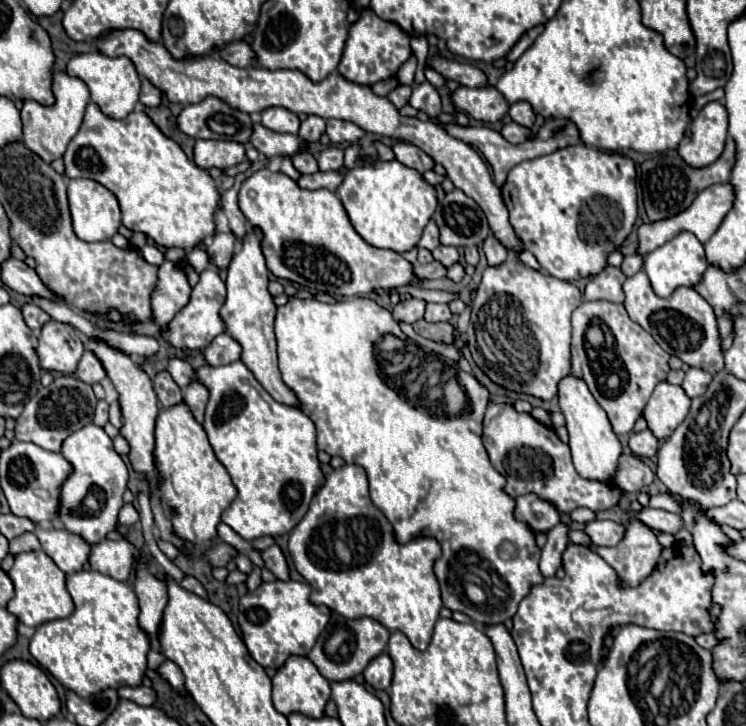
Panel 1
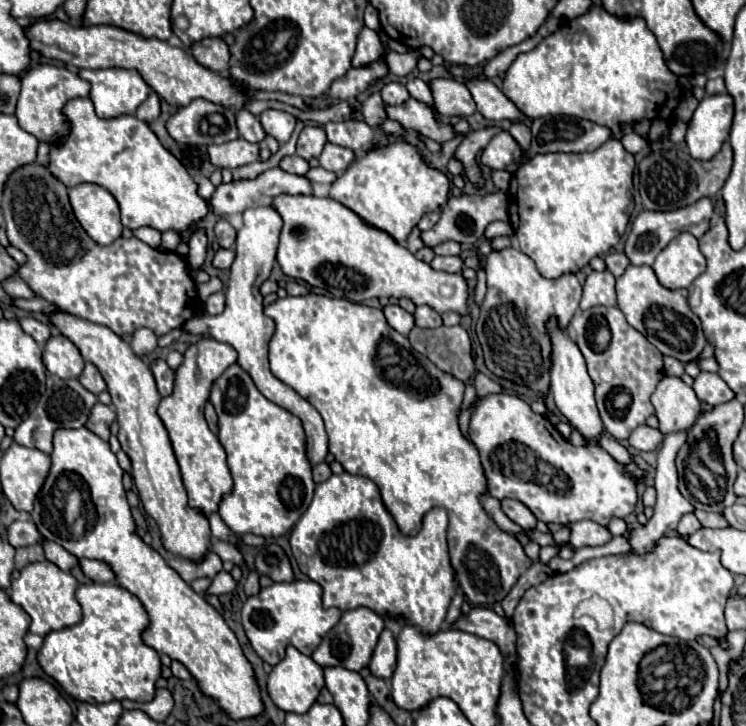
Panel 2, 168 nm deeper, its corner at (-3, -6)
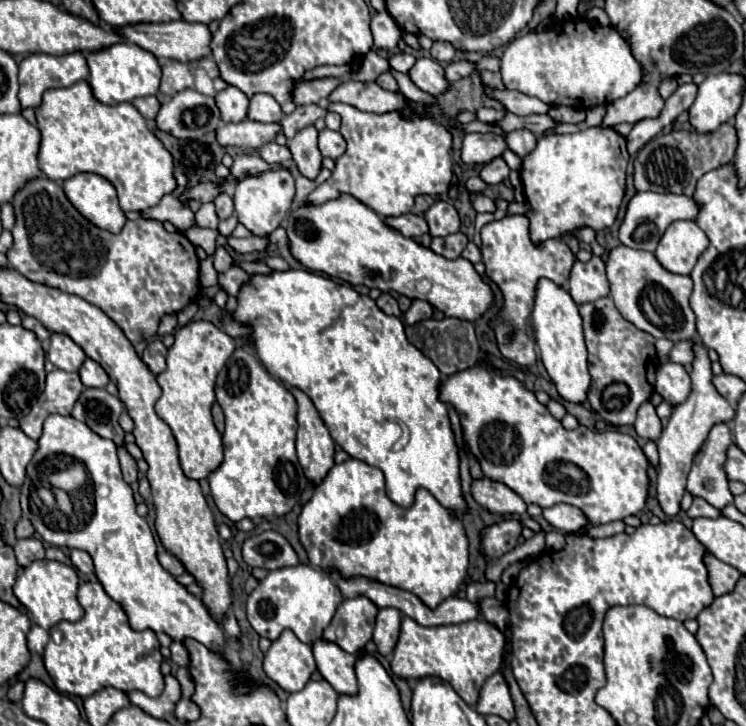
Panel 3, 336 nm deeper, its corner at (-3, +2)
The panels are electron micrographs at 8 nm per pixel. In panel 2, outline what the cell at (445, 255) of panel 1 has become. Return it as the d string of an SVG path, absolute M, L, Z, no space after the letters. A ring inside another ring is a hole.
M444 242L444 244L438 244L432 250L434 250L436 256L458 256L460 254L460 244L456 244L456 242Z

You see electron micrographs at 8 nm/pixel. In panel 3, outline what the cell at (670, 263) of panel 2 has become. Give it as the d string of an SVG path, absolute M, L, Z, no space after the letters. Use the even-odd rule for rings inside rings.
M678 220L668 226L658 248L656 258L674 274L690 274L698 256L708 248L706 234L692 220Z

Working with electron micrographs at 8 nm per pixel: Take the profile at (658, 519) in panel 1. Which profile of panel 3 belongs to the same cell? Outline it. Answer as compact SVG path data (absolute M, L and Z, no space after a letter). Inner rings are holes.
M694 498L692 500L692 506L688 510L688 516L690 518L698 518L698 516L706 516L706 518L720 518L722 512L718 508L712 508L704 498Z

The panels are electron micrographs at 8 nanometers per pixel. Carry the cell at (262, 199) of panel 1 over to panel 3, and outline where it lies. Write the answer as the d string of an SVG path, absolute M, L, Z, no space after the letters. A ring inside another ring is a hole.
M340 196L322 206L302 206L288 214L286 232L292 256L308 270L340 278L350 284L364 284L382 292L398 292L410 300L426 300L444 316L474 322L492 304L494 292L464 258L448 260L430 248L402 236L352 196Z

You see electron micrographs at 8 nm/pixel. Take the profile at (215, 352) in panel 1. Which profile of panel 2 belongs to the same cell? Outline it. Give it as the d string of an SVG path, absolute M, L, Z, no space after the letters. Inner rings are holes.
M202 338L196 344L192 344L186 354L182 366L176 370L176 384L174 392L166 398L162 398L158 406L158 416L162 418L178 466L182 474L184 488L188 492L188 504L196 510L200 510L206 518L210 514L218 512L222 496L232 492L232 476L226 464L226 452L218 438L210 432L206 420L204 420L204 404L208 400L212 382L228 368L236 364L236 350L230 344L212 340L212 338Z

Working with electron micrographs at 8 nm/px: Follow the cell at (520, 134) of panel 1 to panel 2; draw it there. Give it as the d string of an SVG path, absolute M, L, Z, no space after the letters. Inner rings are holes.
M500 132L488 142L482 154L482 164L498 170L498 168L508 166L510 160L518 158L520 154L522 154L522 148L520 144L516 144L516 140L512 140L510 132Z

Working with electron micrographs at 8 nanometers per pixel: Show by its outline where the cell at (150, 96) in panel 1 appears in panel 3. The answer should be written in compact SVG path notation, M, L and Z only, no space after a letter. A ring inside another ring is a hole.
M156 96L136 98L136 100L132 100L132 104L134 104L134 106L138 108L138 112L140 112L144 118L148 118L148 120L152 120L152 118L156 116L158 108L160 108L160 102L156 100Z

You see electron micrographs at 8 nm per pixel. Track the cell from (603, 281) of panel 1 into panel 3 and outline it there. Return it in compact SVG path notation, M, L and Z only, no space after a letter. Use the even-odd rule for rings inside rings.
M592 256L588 262L574 262L568 276L568 292L576 304L596 302L598 298L608 296L610 284L604 274L604 260Z

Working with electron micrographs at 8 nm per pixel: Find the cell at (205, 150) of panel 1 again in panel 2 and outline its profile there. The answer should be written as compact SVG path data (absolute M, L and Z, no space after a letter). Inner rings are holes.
M244 138L226 142L226 144L212 144L208 146L208 156L212 166L216 168L240 168L250 162L258 160L258 144L246 142Z

